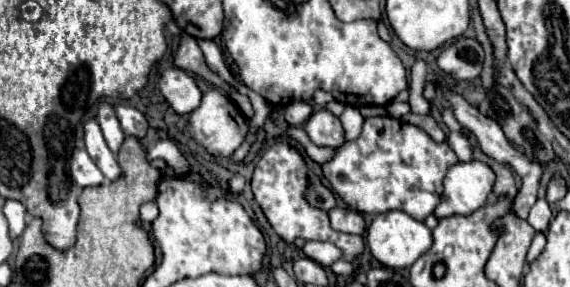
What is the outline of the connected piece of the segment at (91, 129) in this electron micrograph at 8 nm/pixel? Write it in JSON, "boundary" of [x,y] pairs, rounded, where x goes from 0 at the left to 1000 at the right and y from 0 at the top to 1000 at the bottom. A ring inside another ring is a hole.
{"boundary":[[[167,415],[149,429],[149,519],[153,519],[156,547],[167,561],[167,575],[177,589],[184,624],[198,631],[198,624],[205,624],[212,610],[209,568],[205,568],[202,540],[191,526],[188,498],[181,484],[177,443],[174,443],[174,429]]]}

